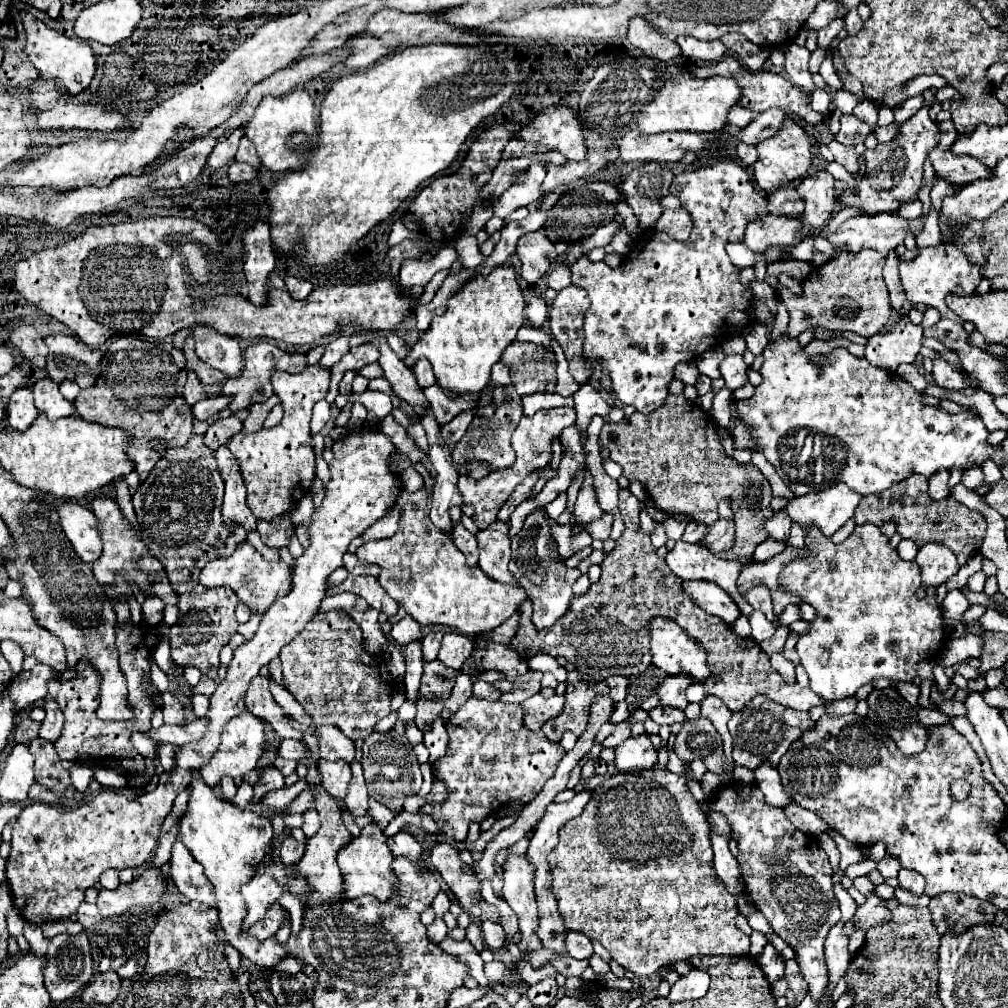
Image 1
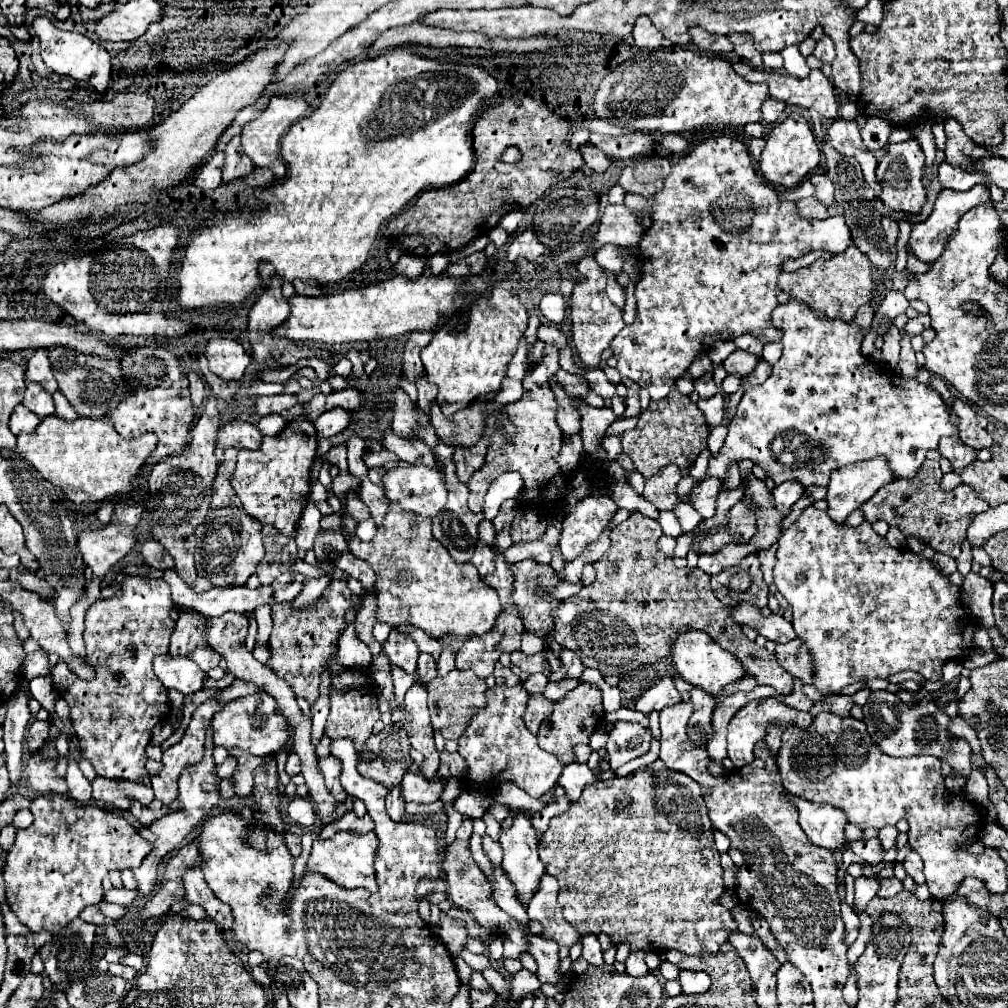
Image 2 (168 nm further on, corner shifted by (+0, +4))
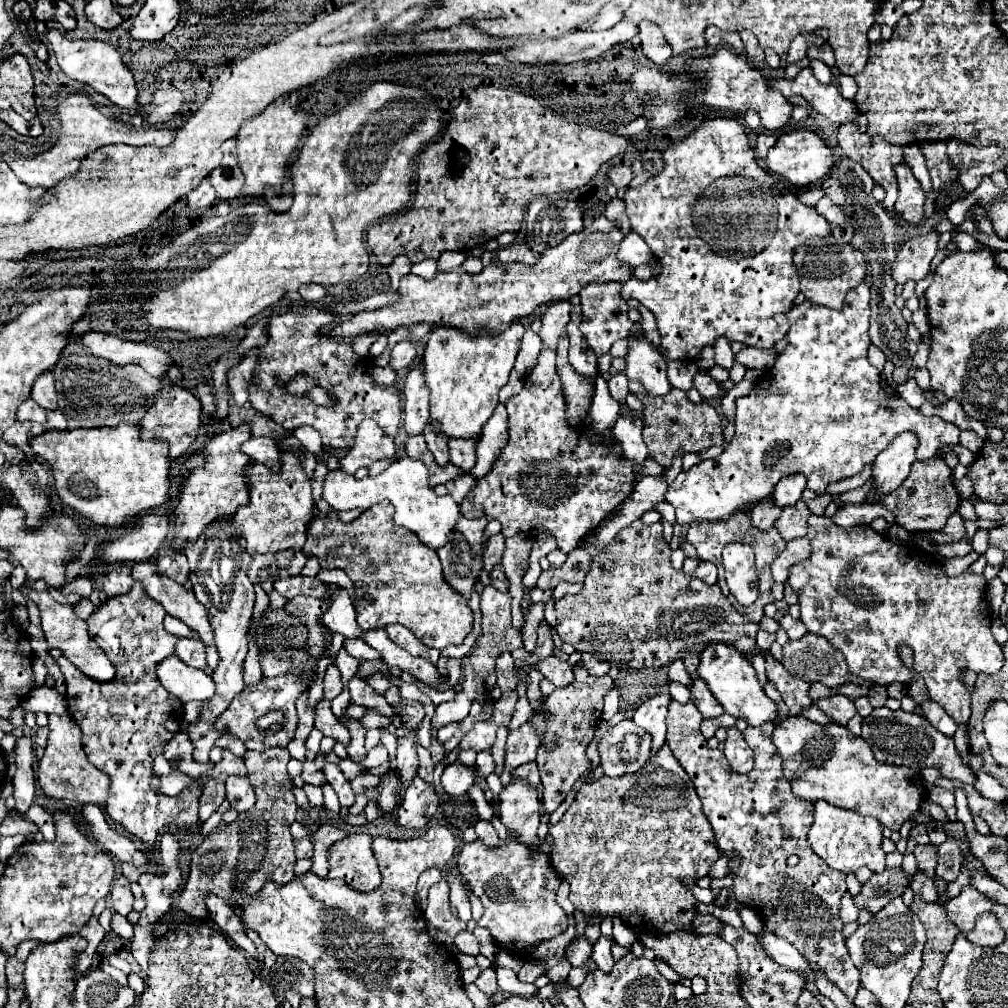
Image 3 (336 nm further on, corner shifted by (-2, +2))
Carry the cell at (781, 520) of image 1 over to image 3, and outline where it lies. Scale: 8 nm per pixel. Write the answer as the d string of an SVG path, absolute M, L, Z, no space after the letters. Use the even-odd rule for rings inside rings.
M792 474L780 480L780 484L774 490L774 502L784 506L792 506L802 498L802 490L806 488L806 476L804 474Z

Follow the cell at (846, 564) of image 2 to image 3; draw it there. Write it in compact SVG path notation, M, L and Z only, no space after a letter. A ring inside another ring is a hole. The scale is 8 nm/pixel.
M812 514L808 518L808 540L812 556L790 570L788 584L796 590L800 602L800 620L808 632L828 638L846 658L848 670L872 684L890 686L894 682L908 686L910 674L918 674L930 694L956 724L970 720L970 690L960 684L958 674L962 668L976 673L996 673L1004 664L1002 647L991 632L992 615L986 602L986 578L982 574L962 572L960 576L946 576L942 566L912 548L910 544L896 544L882 538L870 526L840 528L828 516ZM898 644L910 644L914 650L914 666L908 670L900 656Z

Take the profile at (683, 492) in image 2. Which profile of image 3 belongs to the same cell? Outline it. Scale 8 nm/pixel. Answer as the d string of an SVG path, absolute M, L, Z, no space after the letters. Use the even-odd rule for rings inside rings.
M858 284L844 298L842 310L812 304L810 300L790 308L788 314L777 314L778 324L790 322L786 338L790 340L786 350L778 354L774 366L764 372L748 396L736 400L736 432L728 448L712 460L704 460L690 470L682 470L674 484L668 488L664 500L674 506L676 522L680 526L692 522L716 522L728 518L746 504L756 504L774 492L780 478L802 472L808 478L808 488L816 494L824 494L832 482L858 474L876 454L886 448L900 432L918 432L920 446L916 450L918 460L928 460L938 454L944 444L956 444L961 430L938 416L922 416L910 408L902 398L888 398L880 388L880 371L868 362L868 322L870 322L870 286ZM888 402L890 408L882 404Z

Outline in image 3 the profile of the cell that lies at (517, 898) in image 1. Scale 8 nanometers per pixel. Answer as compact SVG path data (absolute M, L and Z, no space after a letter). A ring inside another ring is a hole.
M512 778L508 786L498 794L500 798L500 820L508 830L514 830L518 836L514 840L536 850L536 830L540 824L540 798L538 790L528 784L524 778Z

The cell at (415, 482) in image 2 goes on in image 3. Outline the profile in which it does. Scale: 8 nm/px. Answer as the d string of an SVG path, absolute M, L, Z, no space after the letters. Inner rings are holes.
M400 458L396 462L390 464L390 468L386 468L384 472L380 472L378 476L372 478L354 478L352 474L346 472L328 472L326 480L324 480L324 492L322 498L334 508L334 510L352 510L352 508L360 508L360 510L368 510L370 506L382 502L382 500L390 500L392 506L396 508L392 520L394 524L414 532L422 544L426 544L432 550L442 548L448 542L448 534L452 532L452 528L456 526L458 518L460 518L460 508L458 504L446 494L446 496L436 496L436 492L428 486L428 470L420 460L412 460L412 458Z

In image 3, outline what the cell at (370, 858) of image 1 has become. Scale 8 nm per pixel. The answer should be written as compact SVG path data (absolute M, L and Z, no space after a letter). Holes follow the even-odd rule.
M348 834L328 850L328 878L344 880L352 890L372 892L380 886L380 870L372 852L372 836Z

